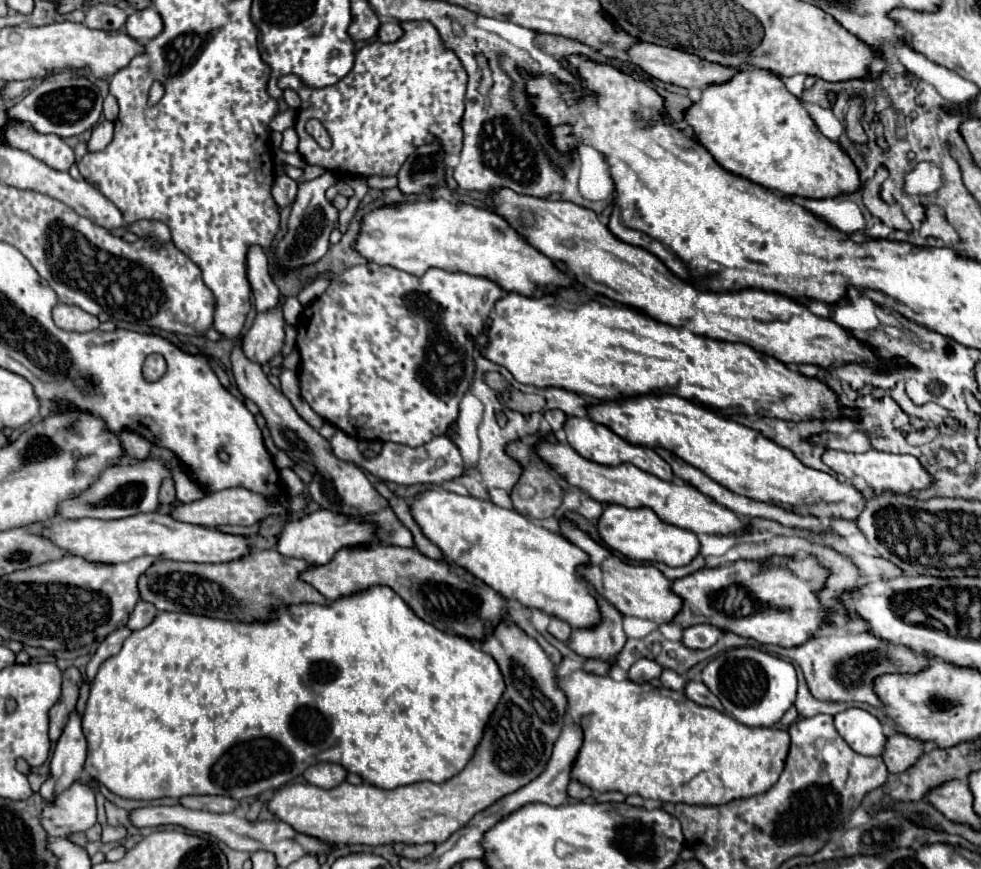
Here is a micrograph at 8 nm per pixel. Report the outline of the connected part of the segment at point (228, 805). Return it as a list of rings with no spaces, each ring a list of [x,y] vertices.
[[[188,795],[180,799],[180,805],[188,809],[202,809],[212,813],[232,813],[240,807],[238,801],[232,801],[230,797],[220,797],[220,795]]]

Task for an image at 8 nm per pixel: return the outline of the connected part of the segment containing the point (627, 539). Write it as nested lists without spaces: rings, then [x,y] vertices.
[[[608,505],[602,517],[598,519],[596,527],[608,547],[620,551],[622,555],[634,561],[658,561],[658,563],[666,563],[668,567],[682,567],[688,565],[700,553],[700,541],[696,533],[664,523],[648,507],[630,509],[624,505]]]

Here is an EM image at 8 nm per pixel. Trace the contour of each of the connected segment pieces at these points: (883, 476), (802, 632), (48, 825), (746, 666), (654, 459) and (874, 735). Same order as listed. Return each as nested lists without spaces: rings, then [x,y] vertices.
[[[826,449],[822,455],[822,461],[834,473],[842,473],[846,477],[852,477],[852,475],[864,477],[866,483],[876,491],[888,489],[894,493],[910,493],[914,489],[924,489],[924,487],[932,485],[932,477],[928,477],[928,473],[924,473],[924,469],[920,469],[920,463],[912,455],[894,455],[894,453],[876,451],[876,449],[868,451],[868,453],[846,453],[846,451],[836,451],[836,449]]]
[[[772,557],[764,565],[736,561],[716,569],[702,569],[672,581],[670,589],[682,599],[682,609],[672,623],[682,629],[708,623],[720,631],[730,631],[758,643],[796,647],[808,641],[824,623],[826,611],[814,593],[824,587],[826,575],[812,557]]]
[[[74,783],[54,803],[42,809],[42,821],[48,835],[70,835],[88,831],[96,823],[96,797],[88,785]]]
[[[752,647],[718,653],[704,669],[702,683],[722,701],[724,711],[748,727],[772,727],[794,705],[796,671],[790,661]]]
[[[568,417],[566,423],[564,423],[564,431],[566,431],[566,441],[584,457],[584,459],[590,459],[590,461],[596,461],[600,465],[620,465],[620,463],[632,463],[636,465],[638,469],[650,473],[650,475],[656,475],[660,479],[666,479],[666,481],[672,481],[674,475],[672,475],[672,469],[670,465],[658,457],[652,449],[648,447],[636,447],[636,445],[630,445],[626,443],[624,439],[620,439],[616,433],[612,433],[608,427],[604,425],[598,425],[594,423],[592,419],[580,419],[580,417]]]
[[[850,707],[846,711],[840,711],[834,715],[834,727],[838,731],[838,735],[856,751],[856,753],[862,753],[862,755],[880,755],[884,751],[884,741],[886,741],[886,735],[882,733],[882,723],[870,715],[868,711],[864,709],[858,709],[858,707]]]

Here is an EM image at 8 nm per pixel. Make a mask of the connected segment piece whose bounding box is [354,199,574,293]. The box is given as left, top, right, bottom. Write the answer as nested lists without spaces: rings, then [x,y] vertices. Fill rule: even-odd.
[[[446,199],[436,201],[412,201],[412,203],[390,203],[372,209],[362,217],[358,239],[354,249],[378,265],[390,265],[410,275],[424,275],[430,267],[438,267],[450,273],[468,273],[496,281],[504,291],[516,293],[554,293],[558,287],[568,287],[574,281],[568,279],[554,263],[540,251],[532,249],[502,217],[488,209],[478,209],[466,203],[450,203]]]

